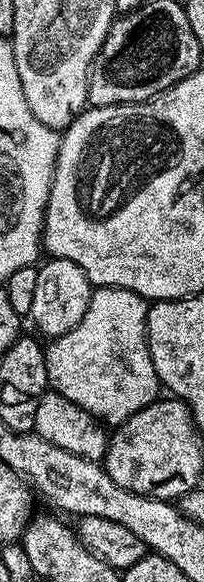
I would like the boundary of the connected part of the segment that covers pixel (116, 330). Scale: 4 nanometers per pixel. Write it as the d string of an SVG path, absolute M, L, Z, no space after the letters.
M95 287L85 315L75 328L64 335L52 338L46 344L47 382L50 390L61 397L73 401L85 413L104 425L124 423L133 413L145 409L161 395L159 375L149 353L147 344L147 309L148 300L137 293L120 287Z

